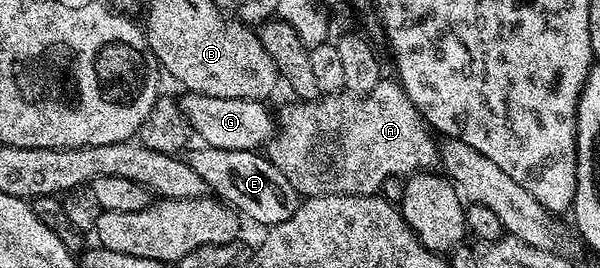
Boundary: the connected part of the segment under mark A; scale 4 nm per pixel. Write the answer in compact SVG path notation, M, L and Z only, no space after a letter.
M382 80L368 94L359 96L347 92L324 94L323 97L315 102L292 100L289 106L281 108L280 114L278 110L278 125L275 127L272 139L267 144L266 157L274 164L274 167L278 168L278 171L282 172L283 176L286 176L300 196L304 198L317 198L318 196L330 196L331 194L376 194L381 189L383 181L390 176L407 179L417 172L431 171L433 169L432 165L437 165L438 142L434 137L433 131L429 129L424 119L416 111L410 96L406 96L406 92L401 88L399 81L391 81Z

